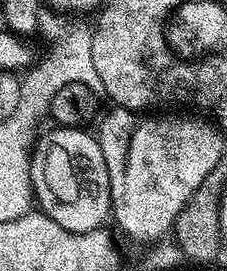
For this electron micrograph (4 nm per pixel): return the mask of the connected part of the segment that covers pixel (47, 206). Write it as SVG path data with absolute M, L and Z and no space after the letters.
M54 126L51 129L37 137L30 158L30 181L34 183L37 207L69 232L87 232L103 227L112 209L108 166L104 166L104 154L97 139L81 127Z

